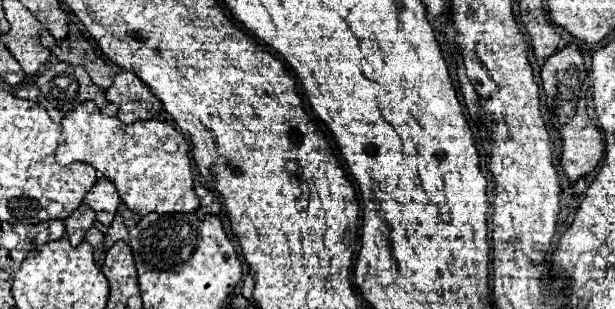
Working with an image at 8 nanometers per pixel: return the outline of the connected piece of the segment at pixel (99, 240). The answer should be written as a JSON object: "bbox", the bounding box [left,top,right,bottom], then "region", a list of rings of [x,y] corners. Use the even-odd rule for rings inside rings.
{"bbox":[85,227,105,250],"region":[[[95,227],[87,231],[85,241],[90,243],[95,250],[105,250],[105,248],[103,248],[104,234]]]}

